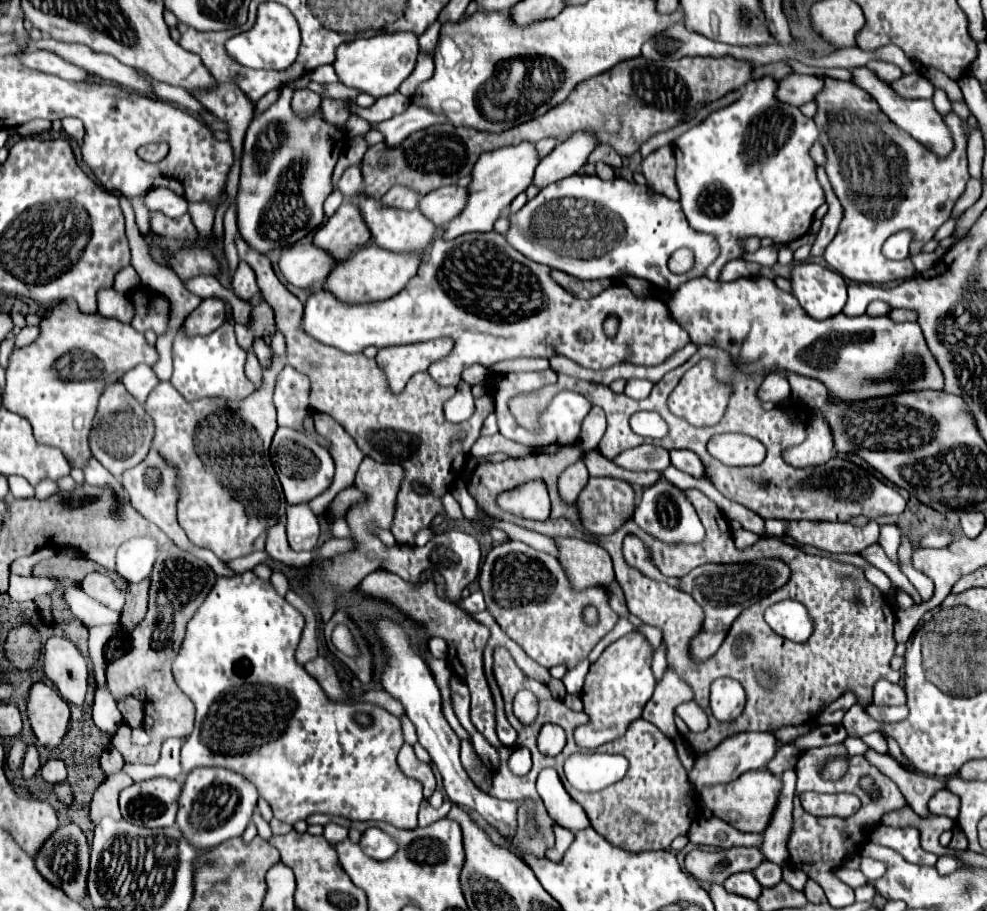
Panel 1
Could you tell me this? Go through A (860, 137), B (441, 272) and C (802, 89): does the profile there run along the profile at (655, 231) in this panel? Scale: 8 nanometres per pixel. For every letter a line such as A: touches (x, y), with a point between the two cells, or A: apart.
A: apart
B: touches (524, 254)
C: apart

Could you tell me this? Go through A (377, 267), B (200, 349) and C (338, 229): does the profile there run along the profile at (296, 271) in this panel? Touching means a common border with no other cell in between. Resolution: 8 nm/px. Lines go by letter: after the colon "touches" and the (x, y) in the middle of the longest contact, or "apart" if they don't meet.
A: touches (328, 273)
B: apart
C: touches (323, 250)

